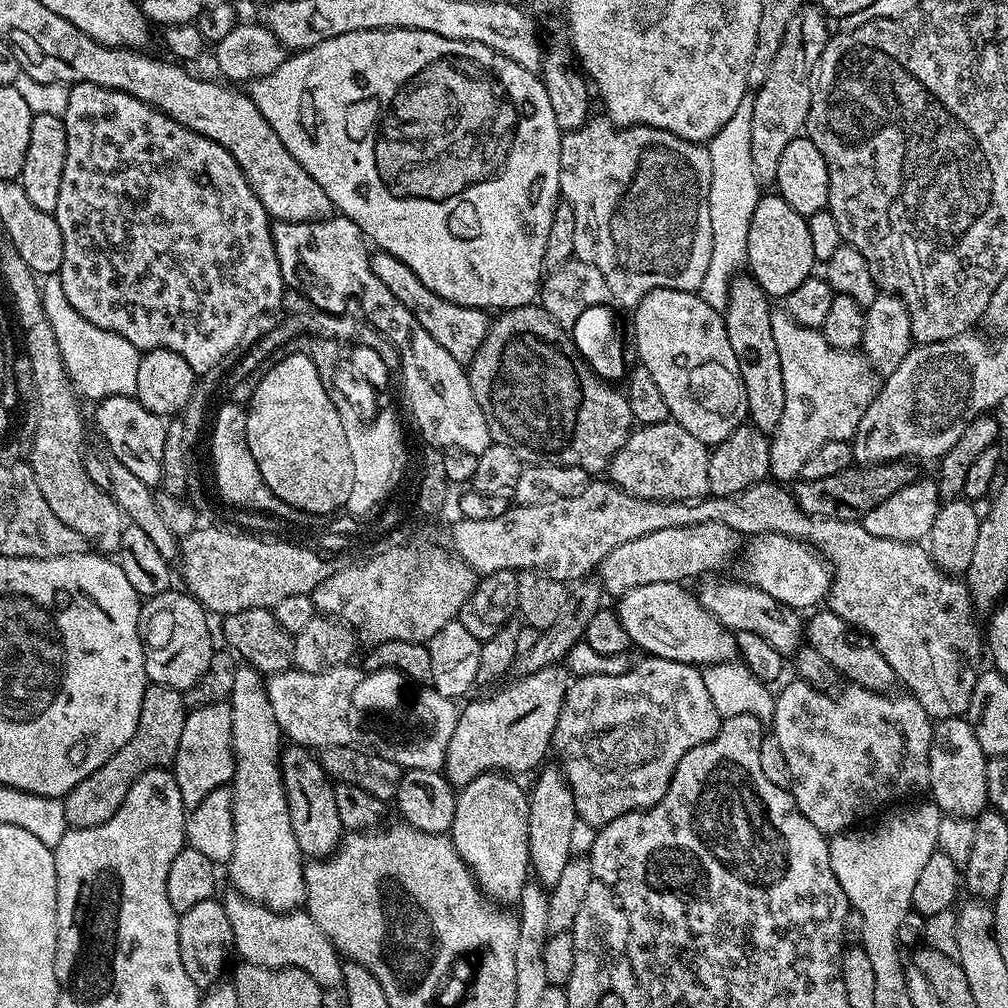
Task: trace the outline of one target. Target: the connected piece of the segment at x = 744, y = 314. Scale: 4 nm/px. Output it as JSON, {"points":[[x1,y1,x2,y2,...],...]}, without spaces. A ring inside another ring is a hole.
{"points":[[748,274,732,278,728,307,723,309,726,335,738,360,738,370,746,386,748,420,758,430,773,433,782,422,782,410,786,410,786,386,782,386,782,362,778,358,778,346,774,342,774,330,770,330,770,318,774,311,770,298]]}

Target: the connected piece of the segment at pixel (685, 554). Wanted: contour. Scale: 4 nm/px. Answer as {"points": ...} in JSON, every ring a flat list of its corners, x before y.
{"points":[[698,522,685,528,670,530,654,530,642,538,633,538,630,542,622,542,622,546,614,546,598,567,598,579,601,588,609,597,619,598,635,587,656,582,681,583,688,582,691,576,703,577,705,574,716,574,719,568,724,568,732,560,732,555,742,548,742,537,739,532,730,530,730,526,722,526,722,522]]}

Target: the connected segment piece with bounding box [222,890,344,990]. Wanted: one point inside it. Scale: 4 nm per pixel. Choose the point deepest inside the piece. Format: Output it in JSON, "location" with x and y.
{"location":[261,936]}

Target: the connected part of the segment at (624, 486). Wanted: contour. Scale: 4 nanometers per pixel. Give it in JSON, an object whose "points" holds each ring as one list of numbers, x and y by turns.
{"points":[[671,419,660,424,645,424,637,427,628,441,614,453,608,462,606,476,616,487,643,500,703,500,710,493,709,451,709,445,698,442,690,430]]}

